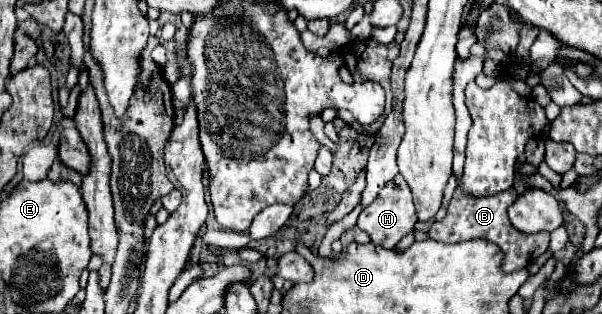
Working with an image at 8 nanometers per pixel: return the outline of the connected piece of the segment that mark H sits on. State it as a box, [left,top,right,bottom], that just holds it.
[358,174,416,248]

